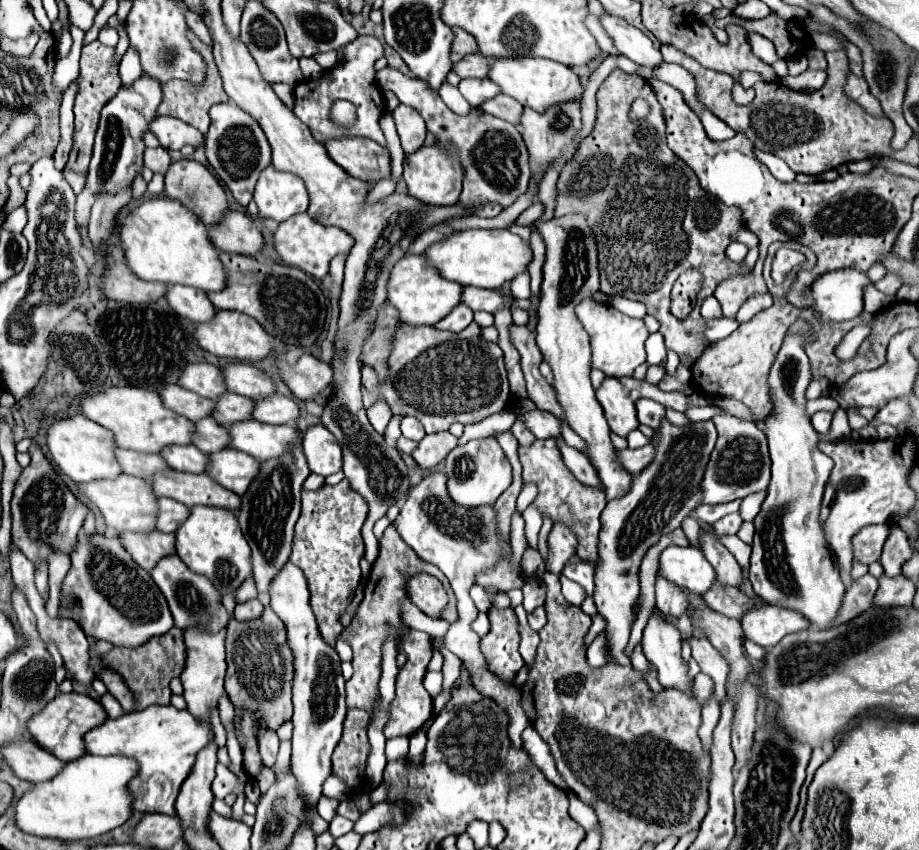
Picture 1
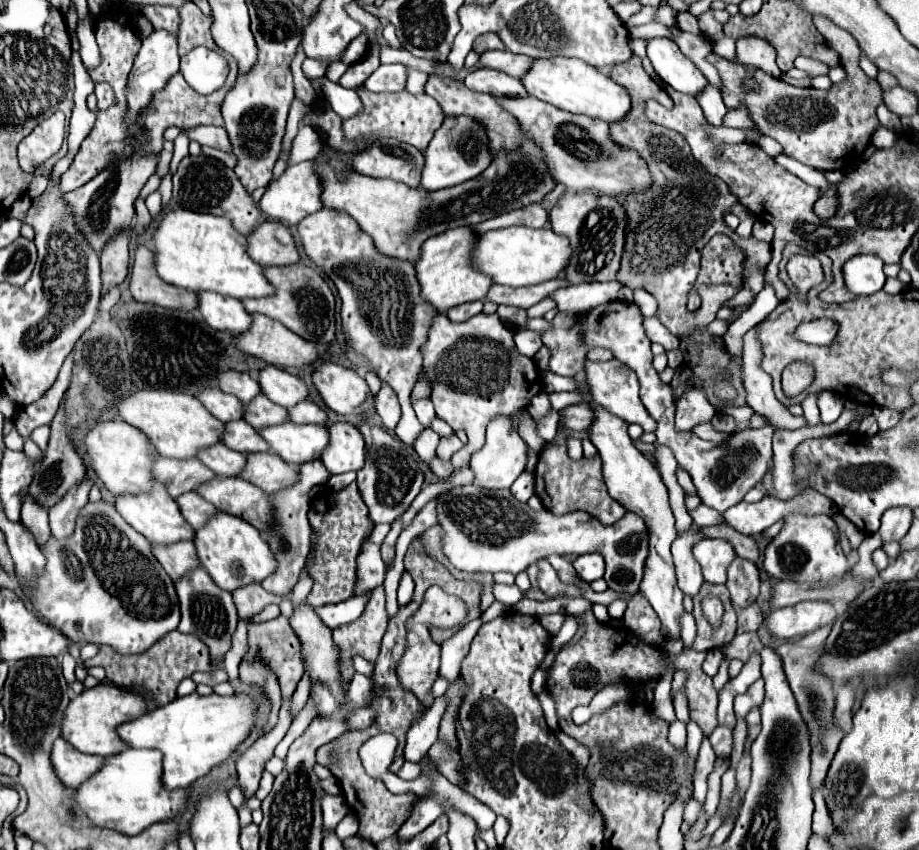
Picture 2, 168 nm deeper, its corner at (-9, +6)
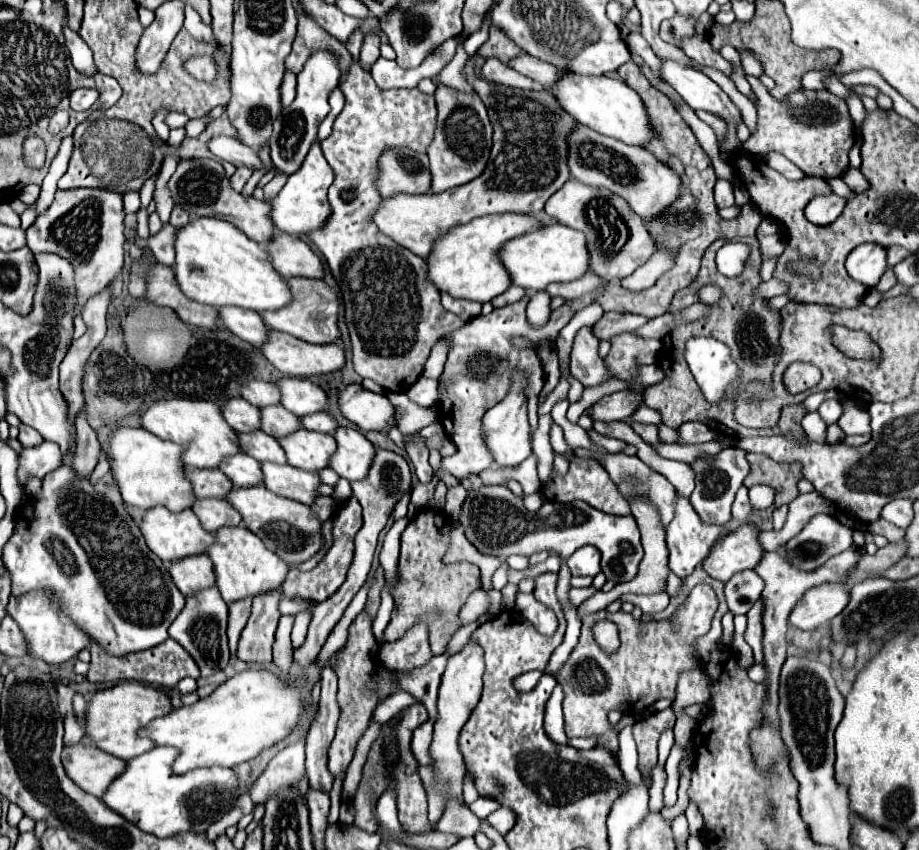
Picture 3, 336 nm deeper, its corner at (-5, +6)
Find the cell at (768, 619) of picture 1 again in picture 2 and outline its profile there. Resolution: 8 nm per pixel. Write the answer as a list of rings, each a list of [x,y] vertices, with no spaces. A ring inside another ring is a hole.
[[[813,600],[813,602],[799,602],[789,608],[771,610],[765,618],[765,626],[773,636],[779,638],[797,638],[817,628],[831,624],[837,618],[837,612],[831,602]]]

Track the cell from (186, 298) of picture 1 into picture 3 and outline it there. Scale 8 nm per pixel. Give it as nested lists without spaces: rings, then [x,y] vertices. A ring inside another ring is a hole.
[[[223,306],[223,308],[219,308],[219,320],[221,320],[219,324],[223,328],[227,328],[235,336],[243,338],[245,342],[249,342],[257,348],[261,346],[261,342],[265,342],[265,338],[269,334],[269,328],[261,320],[261,316],[253,310],[245,310],[245,308],[237,308],[237,306]]]

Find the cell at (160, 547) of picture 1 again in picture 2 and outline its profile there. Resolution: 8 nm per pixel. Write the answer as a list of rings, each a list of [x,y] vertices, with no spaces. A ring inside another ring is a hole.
[[[187,540],[171,546],[153,546],[153,554],[173,580],[183,578],[185,574],[201,566],[201,562],[197,562],[197,552],[193,542]]]

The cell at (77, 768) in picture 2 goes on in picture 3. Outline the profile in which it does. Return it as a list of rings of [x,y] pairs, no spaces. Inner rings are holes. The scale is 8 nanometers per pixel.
[[[81,742],[65,746],[61,752],[61,762],[67,776],[81,790],[97,798],[105,792],[105,786],[109,786],[109,782],[113,782],[113,778],[125,770],[125,760]]]

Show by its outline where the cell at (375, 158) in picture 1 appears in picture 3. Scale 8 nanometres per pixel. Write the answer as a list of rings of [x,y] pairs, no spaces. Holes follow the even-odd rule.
[[[389,148],[379,156],[377,168],[379,168],[379,176],[377,176],[375,184],[377,184],[377,190],[381,196],[393,196],[399,192],[423,194],[423,192],[429,192],[429,188],[431,188],[427,154],[419,154],[409,148]]]

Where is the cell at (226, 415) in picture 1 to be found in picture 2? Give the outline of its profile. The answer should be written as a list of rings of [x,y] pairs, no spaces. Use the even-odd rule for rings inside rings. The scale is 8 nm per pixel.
[[[265,394],[255,396],[249,406],[245,406],[245,422],[249,422],[255,430],[261,430],[265,426],[275,426],[281,422],[287,422],[289,414],[283,406],[273,404]]]

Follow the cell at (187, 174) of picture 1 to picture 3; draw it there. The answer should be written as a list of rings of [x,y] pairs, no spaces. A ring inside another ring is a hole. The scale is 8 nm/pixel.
[[[193,158],[193,160],[179,160],[175,174],[169,178],[167,188],[171,192],[171,198],[177,206],[187,210],[191,218],[201,218],[201,216],[221,216],[233,226],[237,226],[241,232],[247,234],[247,238],[255,242],[269,242],[275,226],[269,218],[269,204],[263,200],[257,200],[253,196],[245,198],[243,194],[235,192],[231,188],[231,180],[225,176],[223,166],[215,160],[207,158]]]

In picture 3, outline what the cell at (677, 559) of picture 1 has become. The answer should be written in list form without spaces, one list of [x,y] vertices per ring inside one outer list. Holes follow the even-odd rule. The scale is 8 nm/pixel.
[[[753,524],[741,526],[711,548],[709,556],[703,560],[703,568],[711,578],[727,582],[735,572],[753,568],[761,560],[761,552],[757,528]]]

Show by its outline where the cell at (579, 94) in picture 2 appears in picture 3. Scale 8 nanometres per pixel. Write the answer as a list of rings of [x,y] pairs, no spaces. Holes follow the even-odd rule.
[[[563,72],[553,86],[545,86],[549,94],[561,104],[561,108],[571,114],[577,122],[605,134],[617,138],[631,146],[643,146],[649,138],[653,138],[649,118],[645,114],[643,102],[635,90],[631,90],[623,80],[615,80],[609,76],[585,76],[575,72]]]

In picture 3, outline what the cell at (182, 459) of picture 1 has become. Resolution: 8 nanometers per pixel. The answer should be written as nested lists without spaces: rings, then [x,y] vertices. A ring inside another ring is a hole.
[[[245,452],[223,458],[217,468],[237,488],[239,486],[257,486],[257,484],[261,484],[261,464],[255,458],[251,458],[249,454],[245,454]]]

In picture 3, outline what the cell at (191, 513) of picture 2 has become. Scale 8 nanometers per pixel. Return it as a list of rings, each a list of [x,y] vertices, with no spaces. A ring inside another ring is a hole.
[[[221,498],[195,500],[191,510],[197,514],[201,526],[207,532],[213,532],[221,526],[239,526],[241,524],[241,516],[237,514],[237,510],[233,510],[229,506],[229,502],[225,502]]]

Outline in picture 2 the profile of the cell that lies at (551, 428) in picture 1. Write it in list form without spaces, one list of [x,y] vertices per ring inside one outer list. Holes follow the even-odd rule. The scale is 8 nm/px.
[[[589,402],[569,406],[561,412],[561,416],[563,416],[561,424],[571,430],[587,430],[589,424],[593,424],[593,408]]]

